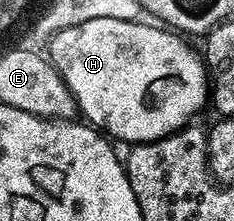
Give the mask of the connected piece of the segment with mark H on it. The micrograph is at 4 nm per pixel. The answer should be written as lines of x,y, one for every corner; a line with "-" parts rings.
92,18
82,25
62,28
48,41
48,59
77,100
80,115
106,137
122,140
125,146
155,142
178,132
204,104
206,107
211,96
211,77
198,49
196,52
188,39
168,27
141,23
140,19

